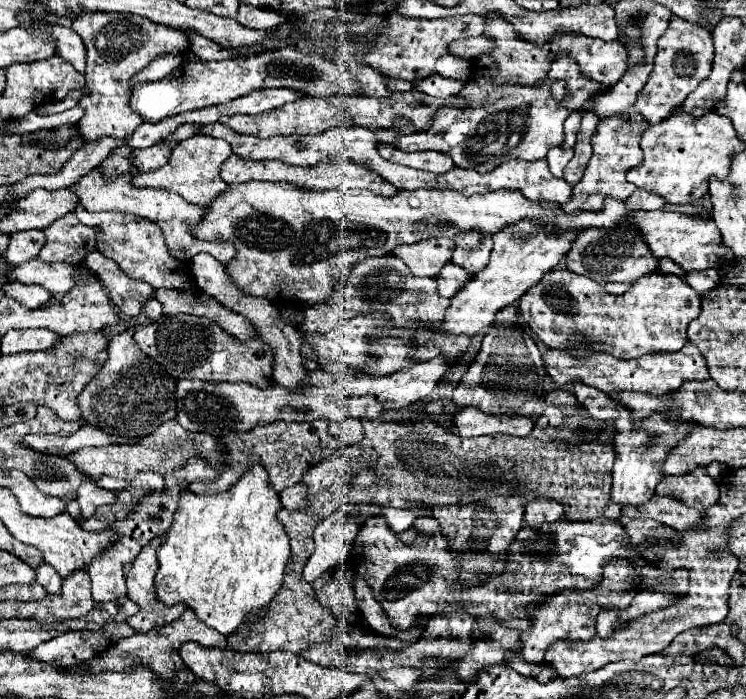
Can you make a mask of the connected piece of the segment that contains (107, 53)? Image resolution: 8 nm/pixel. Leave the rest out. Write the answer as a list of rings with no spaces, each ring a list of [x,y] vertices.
[[[82,13],[72,21],[72,29],[82,37],[86,45],[86,85],[82,87],[84,95],[80,97],[80,107],[84,107],[84,117],[78,123],[80,133],[86,137],[88,143],[94,143],[102,137],[112,137],[126,141],[132,137],[132,133],[142,125],[142,119],[132,113],[128,101],[130,101],[130,89],[128,81],[130,77],[146,67],[150,59],[154,59],[158,53],[182,53],[188,47],[188,39],[182,31],[166,29],[166,25],[158,25],[152,21],[146,21],[146,17],[134,17],[130,13]]]

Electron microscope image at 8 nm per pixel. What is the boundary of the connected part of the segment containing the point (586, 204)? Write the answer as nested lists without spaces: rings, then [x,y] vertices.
[[[620,113],[610,117],[608,121],[600,121],[596,127],[596,133],[592,137],[592,159],[584,171],[584,177],[580,183],[572,187],[572,201],[562,205],[566,213],[580,213],[584,209],[598,211],[602,209],[604,197],[616,197],[616,199],[628,199],[636,187],[626,181],[626,171],[642,163],[642,149],[640,149],[640,135],[648,129],[648,121],[644,121],[638,113]]]

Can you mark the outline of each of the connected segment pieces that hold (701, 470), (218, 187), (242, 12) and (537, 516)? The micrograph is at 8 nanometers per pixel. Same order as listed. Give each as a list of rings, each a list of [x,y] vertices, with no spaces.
[[[694,467],[686,475],[666,475],[658,483],[658,493],[682,497],[686,505],[694,505],[696,509],[706,509],[714,505],[720,497],[718,485],[706,473],[706,467]]]
[[[194,135],[182,143],[178,143],[172,149],[172,155],[168,159],[166,165],[154,169],[154,171],[140,171],[136,167],[130,169],[132,175],[132,185],[136,189],[168,189],[178,193],[182,199],[196,203],[196,205],[210,205],[214,201],[214,197],[218,193],[222,193],[222,189],[226,189],[226,183],[220,179],[220,165],[232,155],[232,147],[216,137],[210,135]]]
[[[240,5],[238,17],[236,17],[238,23],[252,27],[252,29],[270,29],[270,27],[280,25],[286,19],[288,17],[282,17],[278,13],[270,13],[268,9],[254,9],[252,5]]]
[[[536,497],[528,501],[524,523],[526,525],[542,525],[564,519],[564,505],[550,497]]]

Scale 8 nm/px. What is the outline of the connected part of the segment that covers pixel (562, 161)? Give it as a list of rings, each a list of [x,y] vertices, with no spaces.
[[[562,146],[550,149],[546,155],[546,159],[551,173],[555,177],[562,178],[564,169],[573,155],[573,149],[564,149]]]

